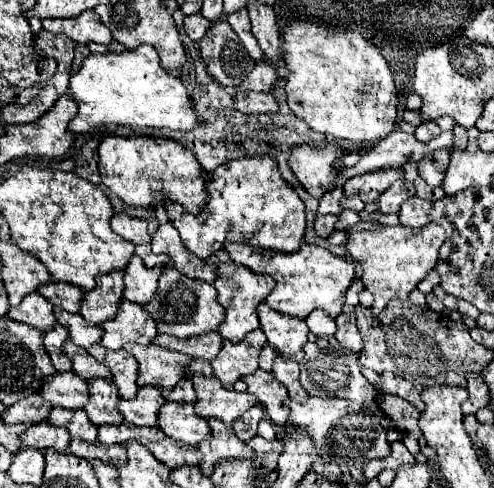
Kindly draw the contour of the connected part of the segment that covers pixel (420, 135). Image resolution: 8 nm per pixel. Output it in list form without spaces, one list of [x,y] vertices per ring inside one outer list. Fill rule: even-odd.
[[[424,122],[424,124],[420,124],[420,126],[416,128],[416,132],[414,132],[414,136],[416,136],[420,142],[430,142],[430,140],[436,138],[438,134],[440,134],[440,128],[436,126],[436,122],[432,122],[432,124]]]

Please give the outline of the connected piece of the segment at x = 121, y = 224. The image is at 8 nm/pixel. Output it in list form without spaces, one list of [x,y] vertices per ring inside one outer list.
[[[126,212],[114,214],[114,218],[112,218],[112,230],[116,234],[120,234],[122,238],[126,238],[128,242],[134,244],[136,254],[142,258],[142,262],[144,262],[146,268],[166,266],[170,262],[170,258],[164,256],[164,254],[154,254],[152,252],[152,248],[150,248],[150,236],[148,236],[146,226],[148,226],[146,220],[132,218]]]

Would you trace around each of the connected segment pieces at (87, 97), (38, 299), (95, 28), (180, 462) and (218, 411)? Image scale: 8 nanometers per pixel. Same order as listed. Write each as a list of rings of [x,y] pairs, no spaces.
[[[138,46],[122,54],[90,54],[82,60],[82,68],[70,78],[70,96],[78,104],[78,114],[70,120],[72,134],[84,134],[92,128],[118,124],[140,128],[172,128],[190,130],[196,124],[192,98],[180,78],[160,68],[160,58],[152,46]]]
[[[38,292],[24,296],[24,300],[20,302],[18,308],[8,310],[8,316],[12,320],[24,322],[40,332],[46,332],[56,322],[56,318],[52,316],[52,304],[48,304],[48,300],[44,300],[44,296],[40,296]]]
[[[94,10],[82,12],[80,16],[62,20],[62,34],[70,36],[74,42],[80,44],[88,44],[88,42],[100,42],[100,44],[110,44],[112,42],[112,34],[110,30],[100,22],[100,18],[96,16]]]
[[[170,438],[158,442],[146,442],[144,446],[156,456],[156,460],[166,464],[170,470],[178,466],[198,466],[200,462],[200,452],[196,452],[196,448],[188,448],[186,444],[176,444],[176,440]]]
[[[196,374],[192,376],[192,384],[198,398],[194,404],[194,412],[200,418],[220,418],[226,426],[232,426],[238,416],[258,404],[256,396],[248,392],[240,394],[236,390],[226,390],[214,376],[204,378]]]

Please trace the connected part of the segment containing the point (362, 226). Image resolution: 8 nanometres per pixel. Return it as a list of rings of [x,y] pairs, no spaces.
[[[358,222],[346,230],[348,254],[362,266],[362,284],[374,294],[372,314],[380,314],[388,300],[396,296],[408,298],[420,280],[434,270],[438,262],[438,250],[446,240],[446,232],[438,224],[426,224],[420,230],[404,226],[380,226],[372,222]]]

